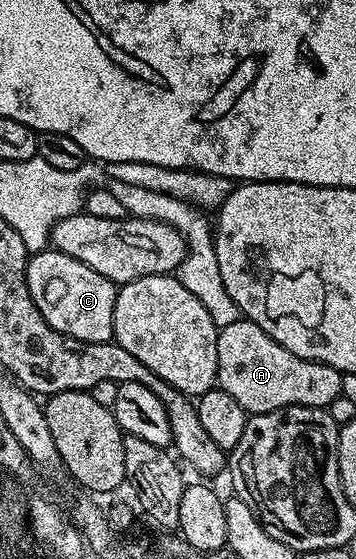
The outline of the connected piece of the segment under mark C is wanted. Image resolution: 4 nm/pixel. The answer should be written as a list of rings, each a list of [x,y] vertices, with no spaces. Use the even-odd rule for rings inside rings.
[[[53,248],[39,250],[27,257],[26,283],[36,308],[40,308],[40,316],[44,316],[56,332],[81,342],[113,339],[118,286],[100,276],[100,272],[92,272],[88,264],[80,264],[80,260],[72,260],[72,256],[64,256],[64,252]]]

